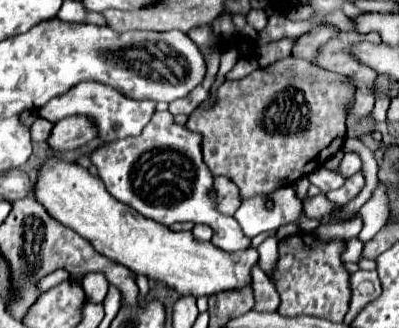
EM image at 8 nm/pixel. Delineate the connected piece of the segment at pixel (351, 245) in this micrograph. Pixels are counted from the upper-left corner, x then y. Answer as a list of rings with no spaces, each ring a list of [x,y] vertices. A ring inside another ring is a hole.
[[[348,239],[346,241],[346,249],[342,253],[342,261],[344,263],[358,263],[362,257],[362,243],[358,239]]]

